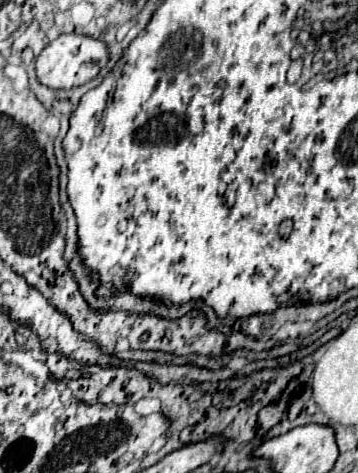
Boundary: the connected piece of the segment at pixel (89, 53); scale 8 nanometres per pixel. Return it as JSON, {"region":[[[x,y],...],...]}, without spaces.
{"region":[[[59,35],[39,53],[35,71],[39,83],[43,83],[45,87],[71,89],[91,81],[105,63],[107,63],[107,49],[103,41],[85,35]]]}

